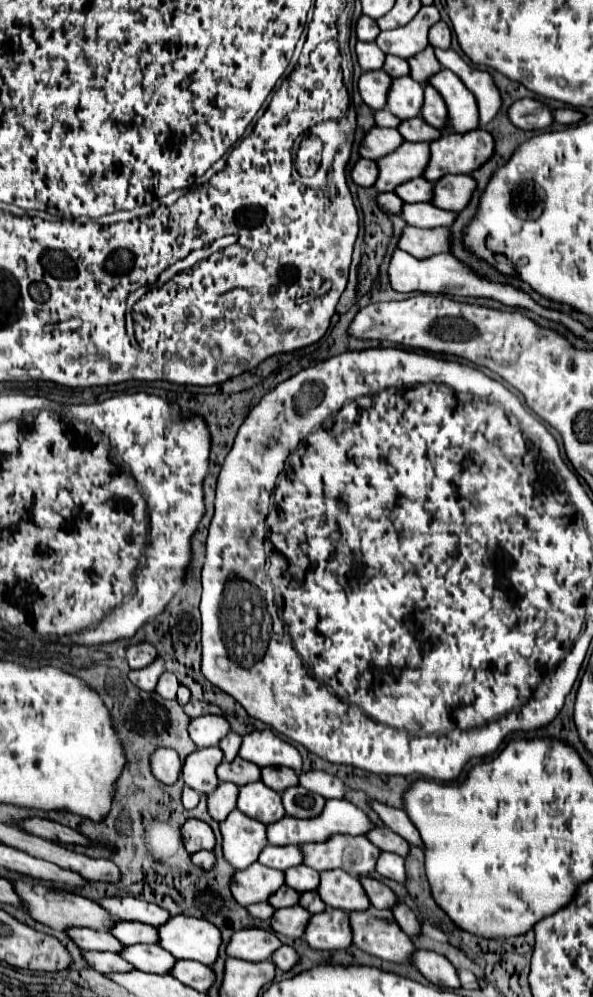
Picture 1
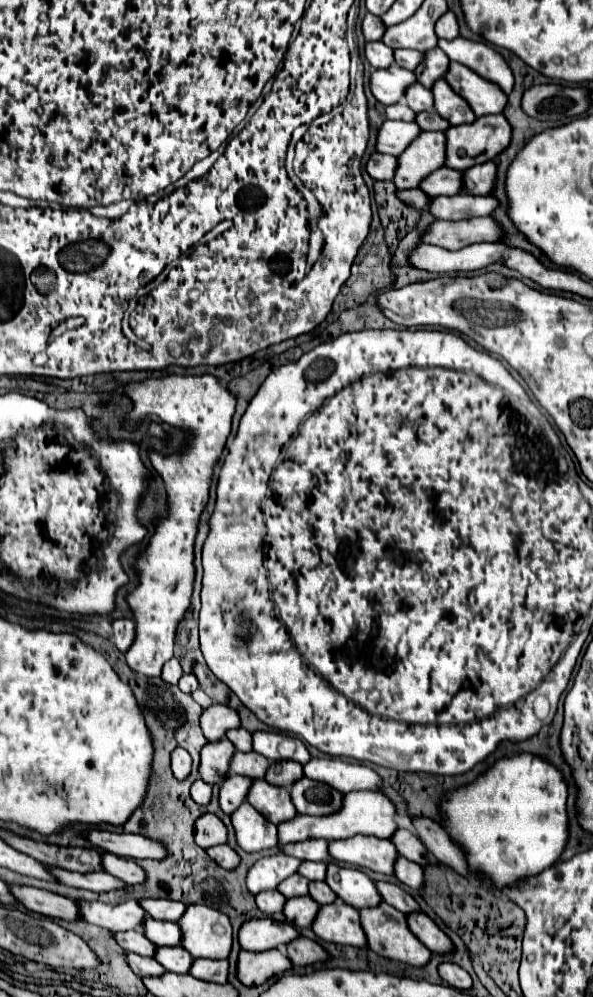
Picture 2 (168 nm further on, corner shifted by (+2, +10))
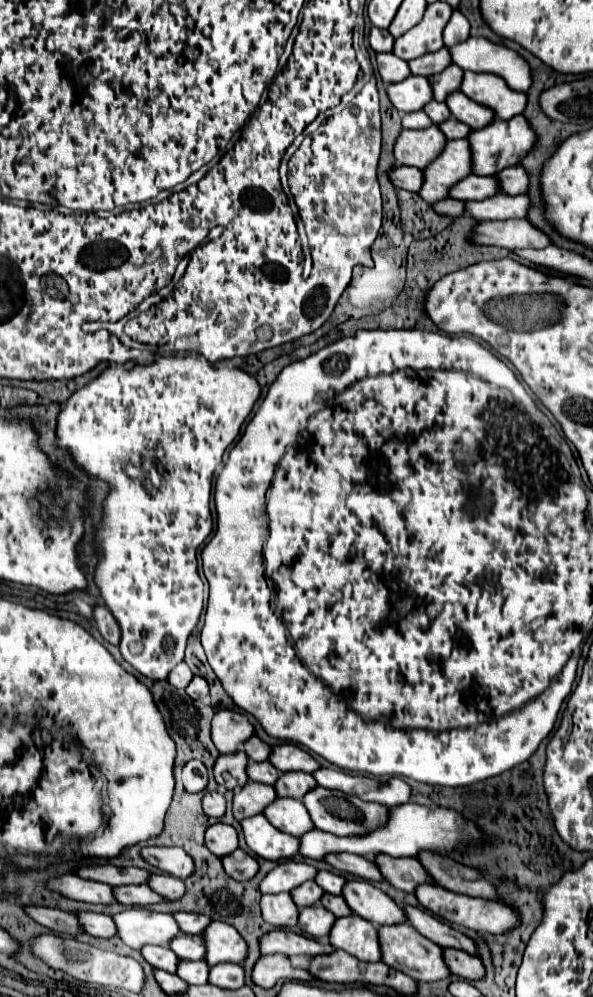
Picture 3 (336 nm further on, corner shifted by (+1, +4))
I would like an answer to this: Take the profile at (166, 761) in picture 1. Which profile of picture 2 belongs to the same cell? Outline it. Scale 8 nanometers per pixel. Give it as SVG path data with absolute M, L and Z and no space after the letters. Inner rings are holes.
M177 747L173 749L173 755L171 755L171 771L177 779L185 779L191 771L191 757L185 749Z

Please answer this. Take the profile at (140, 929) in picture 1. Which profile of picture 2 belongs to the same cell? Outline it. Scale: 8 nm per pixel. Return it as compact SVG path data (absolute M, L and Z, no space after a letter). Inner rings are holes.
M147 917L145 923L141 925L141 931L151 943L157 943L157 945L175 947L181 941L181 931L177 923L171 923L171 921L157 921L153 917Z

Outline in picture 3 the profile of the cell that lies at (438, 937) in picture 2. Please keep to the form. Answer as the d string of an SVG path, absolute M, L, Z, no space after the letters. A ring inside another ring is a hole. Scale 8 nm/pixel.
M444 949L444 959L446 959L450 971L460 979L478 981L478 979L484 979L484 975L486 975L486 969L484 969L482 961L478 957L472 957L472 955L464 953L464 951Z

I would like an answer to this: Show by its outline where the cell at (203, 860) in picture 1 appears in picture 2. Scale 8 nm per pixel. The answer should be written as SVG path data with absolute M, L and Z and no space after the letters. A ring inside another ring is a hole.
M215 845L207 849L207 855L215 859L217 865L221 865L223 869L235 869L239 865L239 857L237 853L229 847L229 845Z

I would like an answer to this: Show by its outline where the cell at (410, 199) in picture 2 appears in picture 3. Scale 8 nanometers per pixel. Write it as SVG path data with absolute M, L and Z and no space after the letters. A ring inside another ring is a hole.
M444 199L440 203L434 205L436 213L440 215L450 215L450 217L460 217L466 213L466 203L458 201L458 199Z

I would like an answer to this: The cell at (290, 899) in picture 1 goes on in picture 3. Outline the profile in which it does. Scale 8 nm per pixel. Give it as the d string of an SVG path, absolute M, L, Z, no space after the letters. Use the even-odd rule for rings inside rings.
M306 881L298 889L292 889L290 895L292 895L294 903L298 905L298 909L304 909L304 907L310 907L310 905L318 905L322 895L324 895L324 889L318 887L316 881Z

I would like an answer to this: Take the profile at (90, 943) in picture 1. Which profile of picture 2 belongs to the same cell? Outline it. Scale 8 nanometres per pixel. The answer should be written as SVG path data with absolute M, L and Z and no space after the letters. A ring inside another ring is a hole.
M119 931L119 933L111 933L111 935L117 941L117 945L123 947L125 951L133 951L133 953L147 955L147 957L153 957L153 953L155 953L155 945L149 939L145 939L141 935L141 931Z

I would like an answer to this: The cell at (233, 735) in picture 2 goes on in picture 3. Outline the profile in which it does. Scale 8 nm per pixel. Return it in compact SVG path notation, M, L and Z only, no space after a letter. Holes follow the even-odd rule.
M252 735L252 737L244 743L244 751L246 751L246 755L250 757L250 761L262 763L262 761L266 761L266 759L270 757L272 747L270 747L268 743L264 743L260 737Z

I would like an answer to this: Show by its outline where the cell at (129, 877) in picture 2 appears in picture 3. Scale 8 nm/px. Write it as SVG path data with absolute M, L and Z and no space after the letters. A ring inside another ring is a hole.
M154 873L148 881L148 885L156 891L162 893L166 899L178 899L184 893L184 881L172 875L164 875L164 873Z

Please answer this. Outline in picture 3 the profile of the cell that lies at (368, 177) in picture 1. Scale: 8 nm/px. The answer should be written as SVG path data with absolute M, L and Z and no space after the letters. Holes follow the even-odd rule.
M400 165L400 167L396 167L396 169L390 171L390 179L392 179L392 183L396 187L416 193L422 187L422 169Z

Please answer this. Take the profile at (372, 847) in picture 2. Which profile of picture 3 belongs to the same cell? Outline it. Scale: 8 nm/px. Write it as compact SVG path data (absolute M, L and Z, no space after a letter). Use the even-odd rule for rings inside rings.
M378 855L374 861L378 861L376 865L380 867L382 875L396 889L414 893L414 889L418 885L426 885L426 883L434 885L434 879L426 873L426 869L422 867L422 863L418 859L408 859L408 857L394 859L394 857L386 857L386 855Z

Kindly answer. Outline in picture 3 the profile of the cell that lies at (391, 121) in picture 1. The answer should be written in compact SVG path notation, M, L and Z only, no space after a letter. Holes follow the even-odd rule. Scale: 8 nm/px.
M414 111L414 113L406 113L402 119L402 127L404 129L426 129L430 127L432 121L424 111Z

